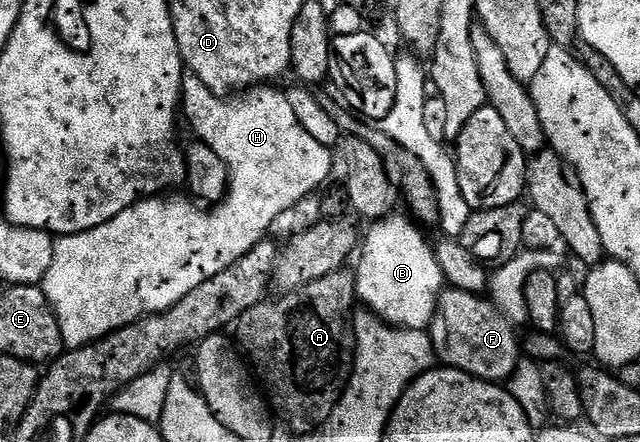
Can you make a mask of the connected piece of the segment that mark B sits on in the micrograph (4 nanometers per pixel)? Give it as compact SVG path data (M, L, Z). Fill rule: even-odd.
M392 214L388 216L385 220L373 221L369 228L370 230L365 232L360 251L357 257L358 264L354 266L355 273L355 295L357 299L363 304L369 311L373 312L379 319L383 319L387 323L390 323L394 327L412 329L414 331L425 331L431 321L434 320L435 310L438 308L438 300L442 293L445 291L446 283L443 271L440 270L438 259L434 256L433 247L430 242L422 237L420 231L422 231L407 215L398 216L399 214Z

